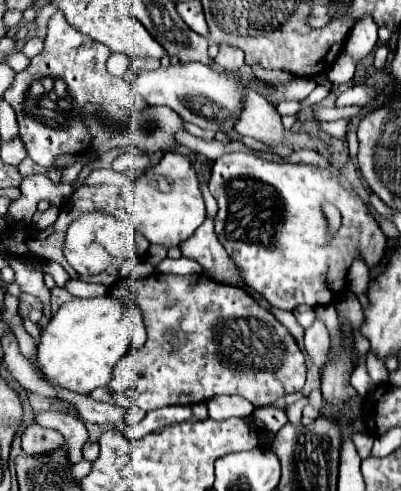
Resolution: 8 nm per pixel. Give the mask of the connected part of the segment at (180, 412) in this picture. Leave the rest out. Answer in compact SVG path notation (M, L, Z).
M165 406L165 408L157 408L157 410L151 410L147 412L145 420L137 426L127 426L123 430L123 434L129 438L129 440L139 440L141 436L149 434L149 432L155 432L155 430L163 430L171 424L177 424L177 422L185 422L185 420L193 420L193 412L191 412L191 406Z

